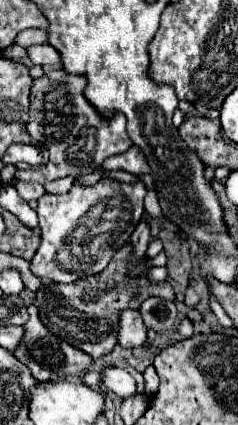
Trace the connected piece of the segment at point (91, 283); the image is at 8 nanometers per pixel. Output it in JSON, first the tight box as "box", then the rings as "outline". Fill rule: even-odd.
{"box":[37,246,175,358],"outline":[[[123,246],[115,258],[109,262],[103,274],[95,274],[91,278],[81,278],[71,284],[49,284],[37,292],[37,308],[43,324],[61,340],[71,346],[83,350],[91,358],[99,358],[109,354],[117,344],[119,330],[119,314],[127,308],[139,308],[147,298],[159,296],[165,300],[175,300],[173,288],[167,282],[151,284],[143,276],[131,278],[127,276],[127,262],[131,256],[131,246]]]}

